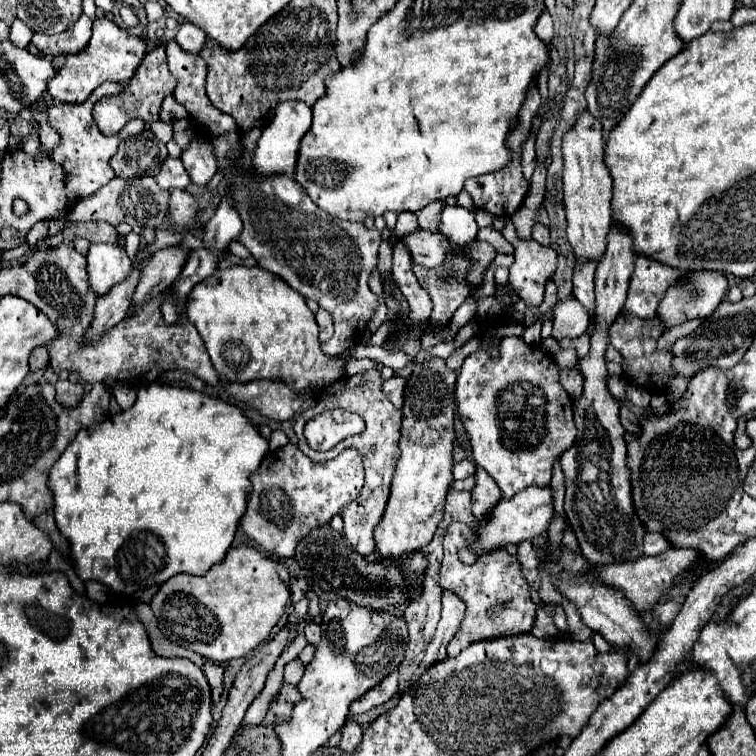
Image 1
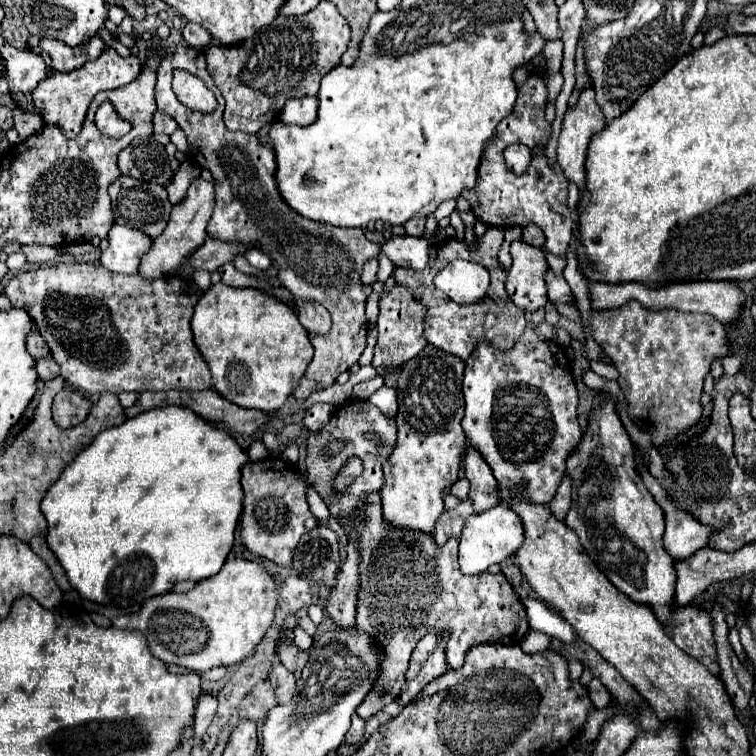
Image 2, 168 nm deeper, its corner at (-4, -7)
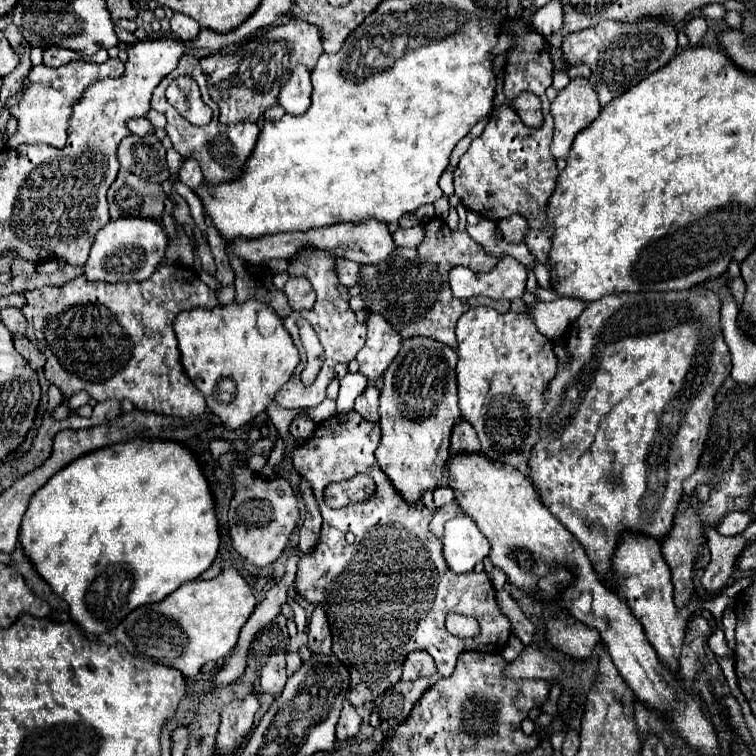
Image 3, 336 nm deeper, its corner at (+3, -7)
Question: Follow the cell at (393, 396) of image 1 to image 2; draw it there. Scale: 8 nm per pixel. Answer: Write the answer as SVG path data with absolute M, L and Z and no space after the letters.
M382 386L378 392L374 392L370 398L368 398L370 404L376 404L376 408L380 408L380 412L388 418L394 418L396 416L396 410L398 410L398 402L396 402L396 390L390 388L390 386Z

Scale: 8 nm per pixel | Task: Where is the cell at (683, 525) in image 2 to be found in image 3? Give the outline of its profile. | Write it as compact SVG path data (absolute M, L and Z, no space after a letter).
M727 512L725 516L719 518L719 522L715 524L715 530L721 536L737 536L741 534L749 524L753 522L751 514L747 512Z

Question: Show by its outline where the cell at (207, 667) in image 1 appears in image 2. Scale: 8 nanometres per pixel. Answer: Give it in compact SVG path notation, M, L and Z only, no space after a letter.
M202 694L198 698L198 704L196 704L196 714L194 714L194 736L196 738L202 738L206 728L210 726L212 722L212 716L216 712L216 706L218 706L218 700L214 694Z

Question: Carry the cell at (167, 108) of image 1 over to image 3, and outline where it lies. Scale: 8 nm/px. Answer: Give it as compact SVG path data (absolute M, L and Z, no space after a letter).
M143 116L143 118L133 118L127 122L127 128L135 134L135 136L147 136L155 132L155 126Z

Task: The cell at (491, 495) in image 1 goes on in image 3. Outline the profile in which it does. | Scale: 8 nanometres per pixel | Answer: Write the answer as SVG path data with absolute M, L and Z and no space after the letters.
M463 418L459 424L455 424L455 428L451 432L449 452L451 452L451 456L479 452L479 438L475 436L475 430L471 428L471 424L467 424L467 420L463 420Z

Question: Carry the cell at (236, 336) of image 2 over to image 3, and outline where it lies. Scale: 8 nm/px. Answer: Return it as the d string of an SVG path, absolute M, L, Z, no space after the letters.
M247 300L245 304L233 302L217 308L191 308L181 312L173 324L179 340L181 364L185 372L189 372L187 376L203 392L207 402L207 412L215 414L227 428L241 428L249 420L263 414L267 404L275 398L277 390L293 376L293 370L299 364L299 350L295 348L283 324L277 324L275 332L269 336L263 336L257 330L257 316L265 308L267 304L259 300Z

